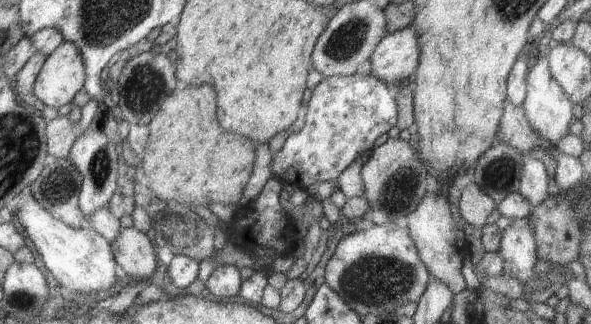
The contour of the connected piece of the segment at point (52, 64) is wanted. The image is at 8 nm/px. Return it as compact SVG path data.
M66 41L51 54L38 77L36 94L56 109L73 103L86 89L88 66L76 42Z

